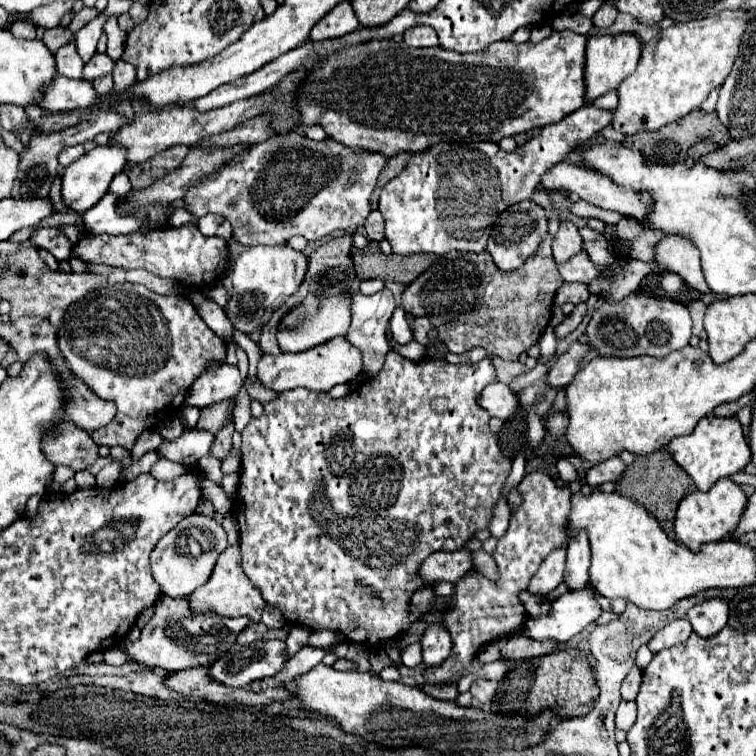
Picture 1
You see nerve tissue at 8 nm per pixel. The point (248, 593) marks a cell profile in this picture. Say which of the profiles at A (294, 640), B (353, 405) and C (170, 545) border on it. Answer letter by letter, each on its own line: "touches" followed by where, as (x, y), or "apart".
A: apart
B: touches (248, 576)
C: touches (210, 573)

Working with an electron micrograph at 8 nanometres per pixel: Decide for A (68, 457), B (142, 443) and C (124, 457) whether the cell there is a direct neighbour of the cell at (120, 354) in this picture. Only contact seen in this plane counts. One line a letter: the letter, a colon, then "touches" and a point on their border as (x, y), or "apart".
A: touches (94, 440)
B: touches (140, 433)
C: touches (121, 446)

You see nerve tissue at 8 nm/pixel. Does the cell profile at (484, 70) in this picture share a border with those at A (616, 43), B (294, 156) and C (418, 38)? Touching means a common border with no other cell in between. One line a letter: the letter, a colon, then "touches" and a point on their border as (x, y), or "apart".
A: touches (585, 70)
B: touches (357, 149)
C: touches (419, 47)

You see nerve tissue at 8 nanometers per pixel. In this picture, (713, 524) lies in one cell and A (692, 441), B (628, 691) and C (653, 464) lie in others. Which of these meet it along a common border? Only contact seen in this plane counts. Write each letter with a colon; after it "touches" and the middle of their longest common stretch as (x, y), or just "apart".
A: touches (712, 485)
B: apart
C: touches (675, 512)

